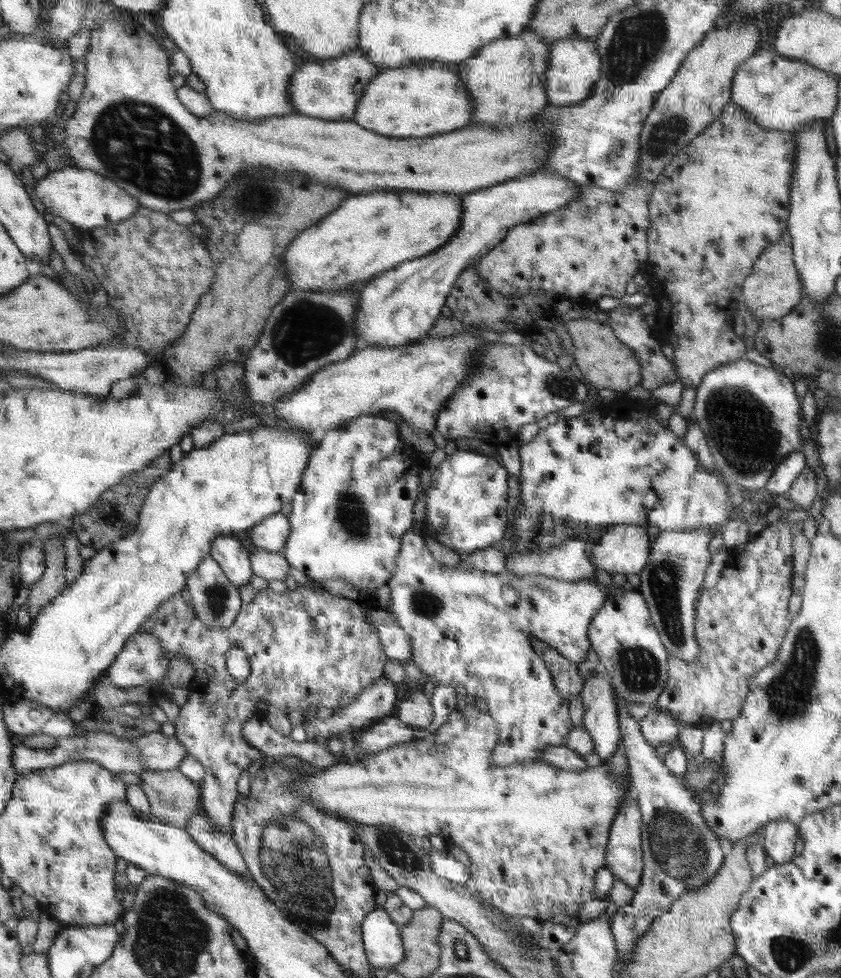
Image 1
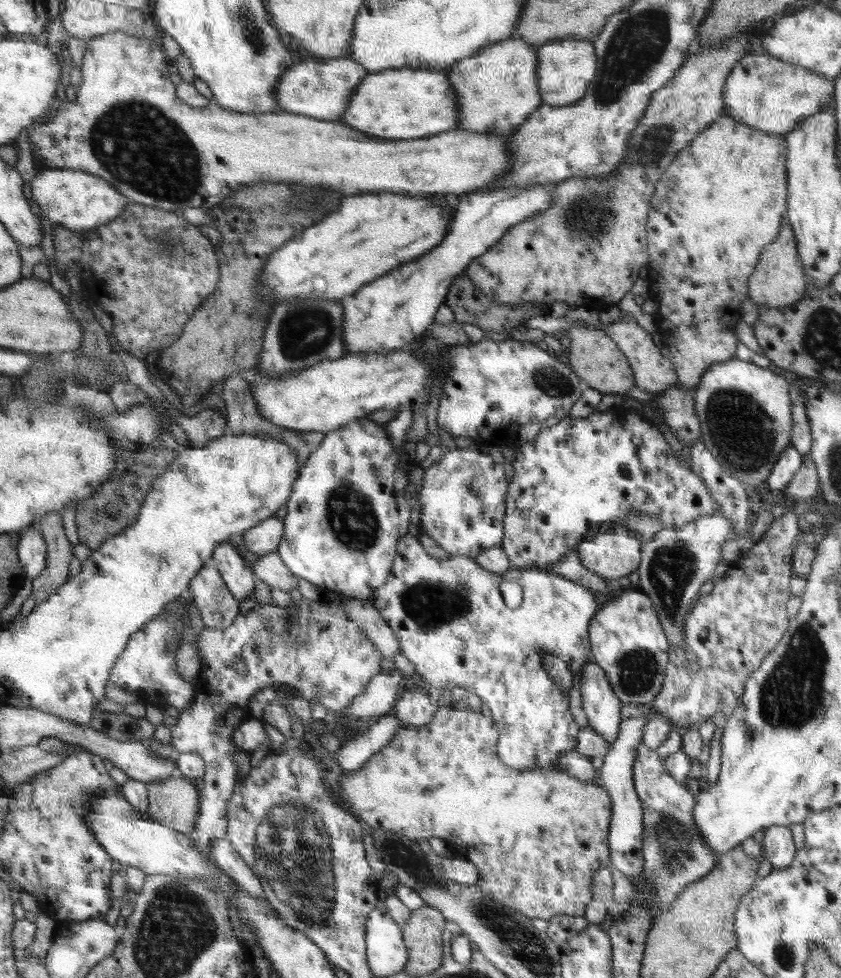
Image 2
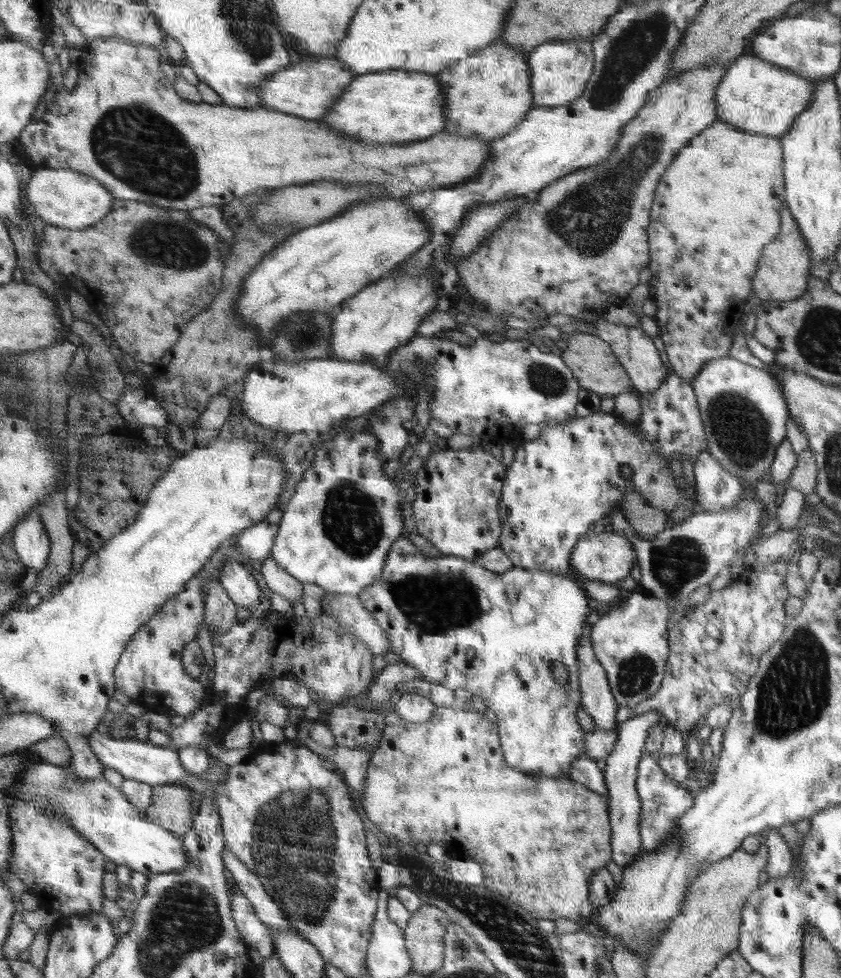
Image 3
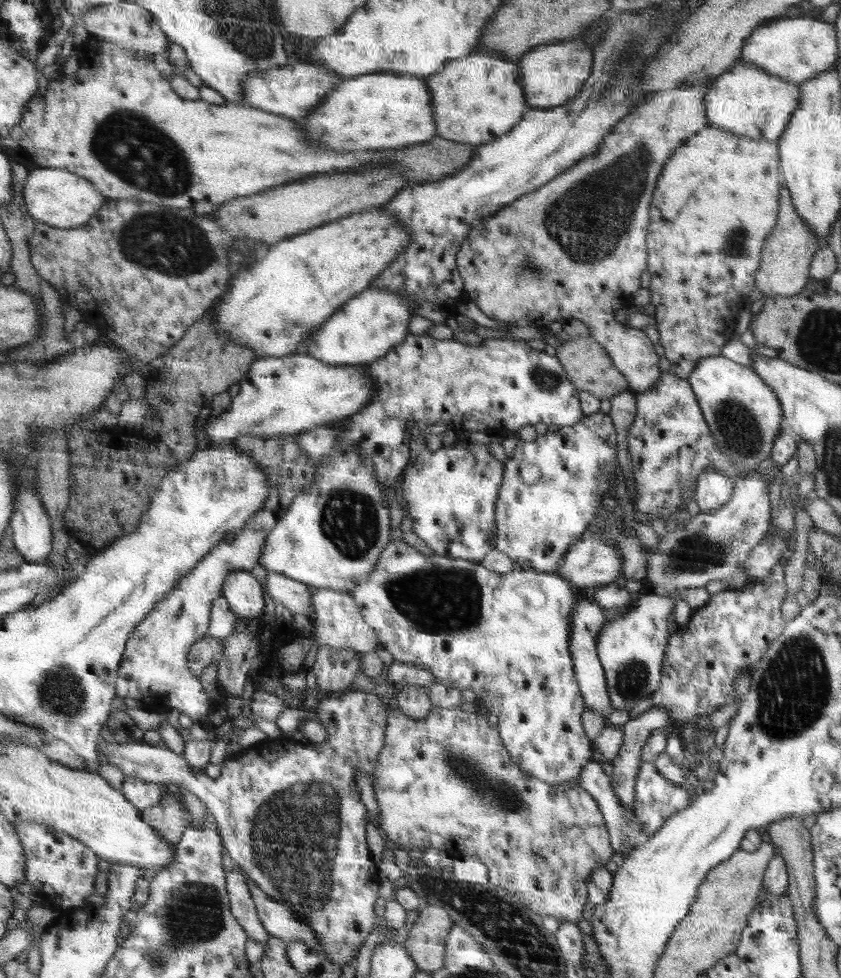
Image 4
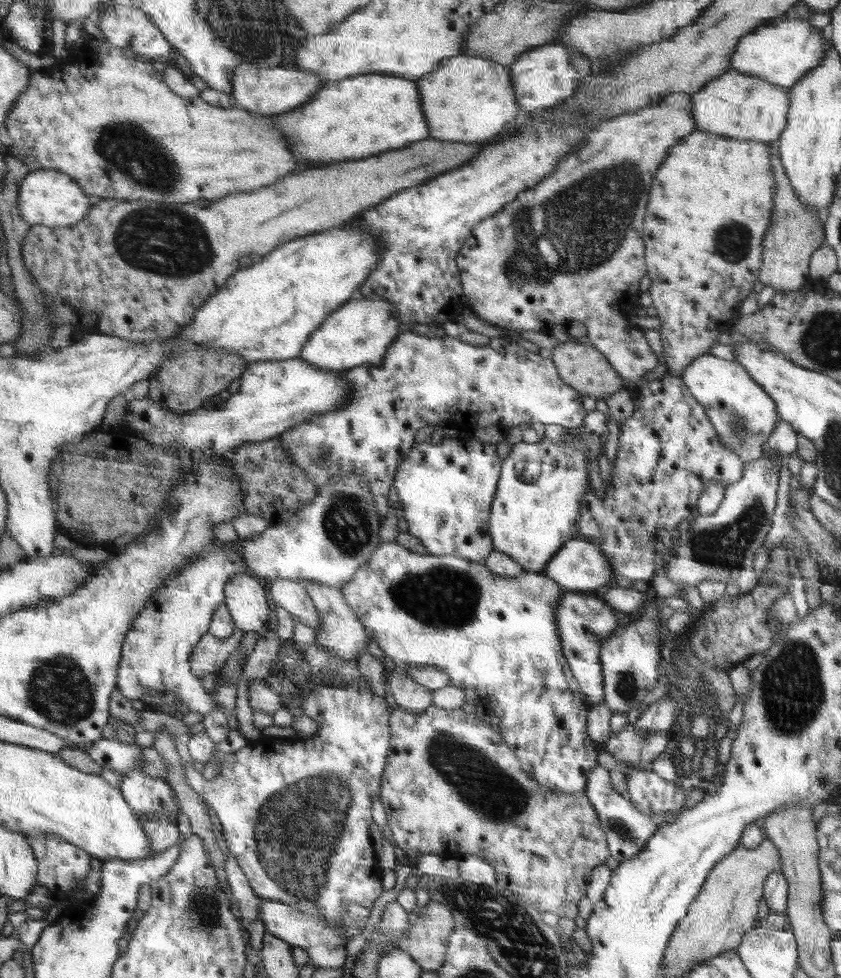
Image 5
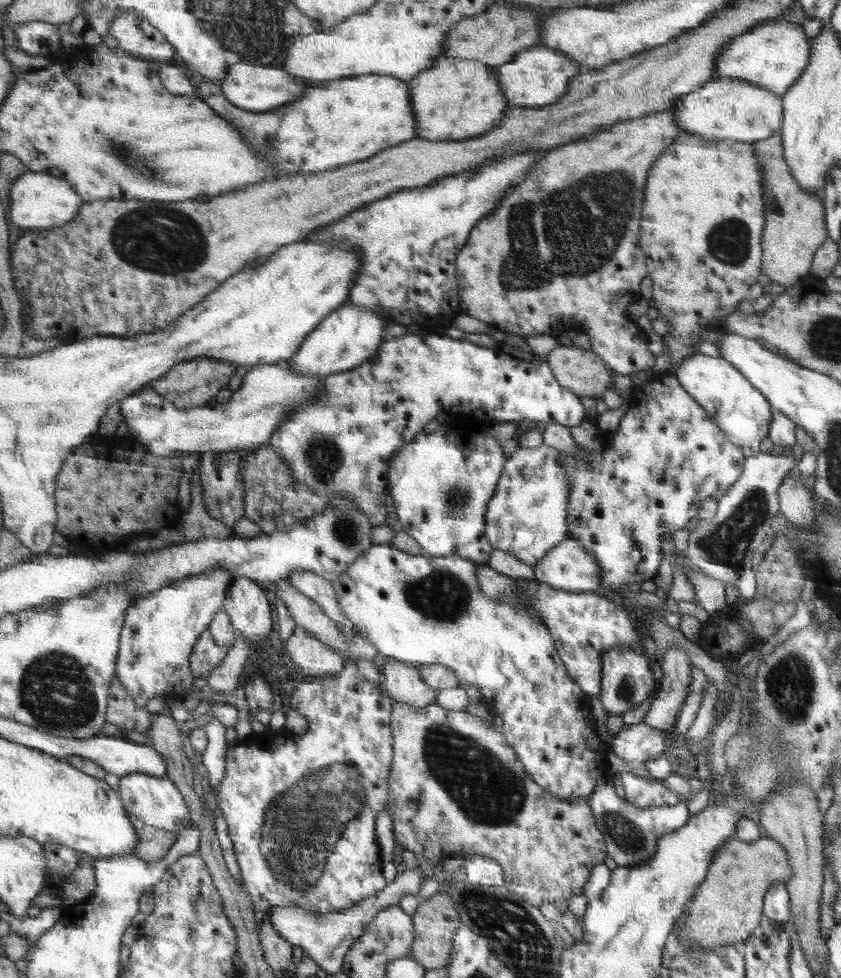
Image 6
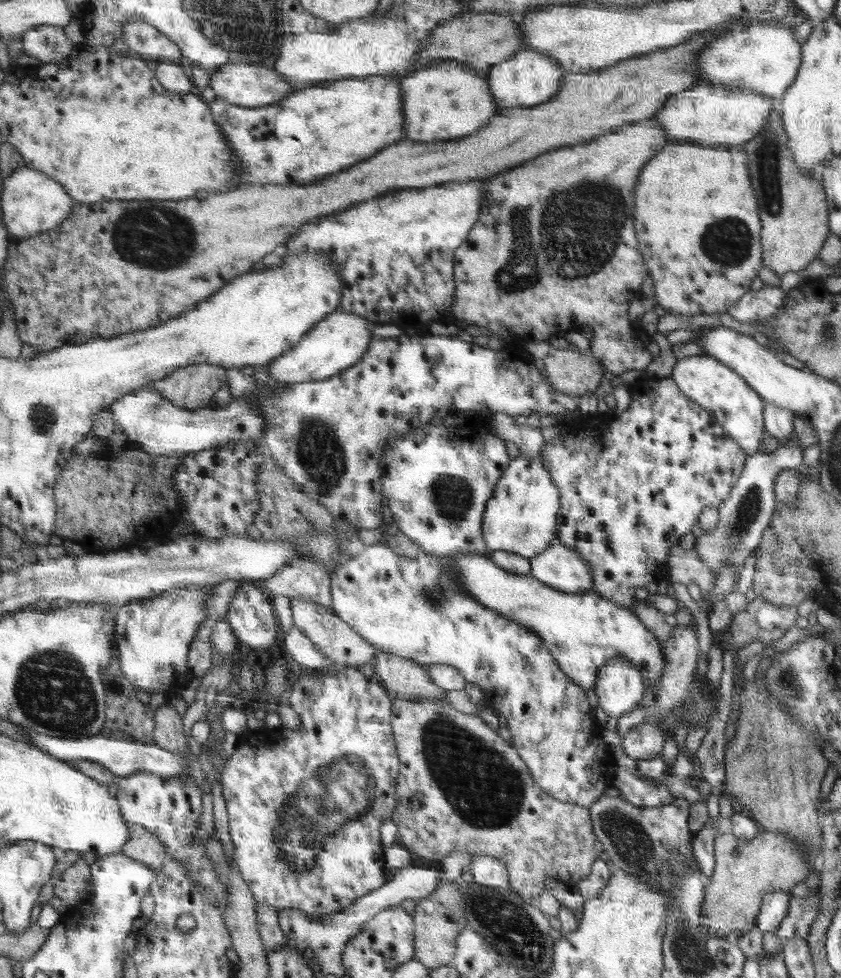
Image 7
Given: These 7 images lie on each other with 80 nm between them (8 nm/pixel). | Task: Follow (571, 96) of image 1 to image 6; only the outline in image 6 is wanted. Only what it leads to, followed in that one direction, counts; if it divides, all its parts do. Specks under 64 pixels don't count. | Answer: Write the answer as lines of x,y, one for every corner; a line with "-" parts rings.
541,46
518,53
512,61
500,65
497,70
509,106
524,109
541,108
546,104
553,105
569,92
572,78
583,71
578,62
574,62
560,50

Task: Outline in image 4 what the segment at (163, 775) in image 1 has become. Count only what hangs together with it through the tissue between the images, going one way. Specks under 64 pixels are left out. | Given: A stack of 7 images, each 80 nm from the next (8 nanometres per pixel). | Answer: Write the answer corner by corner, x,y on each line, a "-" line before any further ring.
166,786
161,803
149,809
141,811
146,823
150,823
160,831
168,843
178,844
184,833
190,828
190,815
178,792
170,786

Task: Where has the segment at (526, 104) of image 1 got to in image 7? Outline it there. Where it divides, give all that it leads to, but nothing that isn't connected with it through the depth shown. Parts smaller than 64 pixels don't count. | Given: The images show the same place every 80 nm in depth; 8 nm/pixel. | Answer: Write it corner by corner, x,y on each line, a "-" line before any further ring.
438,60
404,76
400,83
404,95
405,138
408,140
435,143
467,137
500,112
486,76
476,74
469,64
461,61

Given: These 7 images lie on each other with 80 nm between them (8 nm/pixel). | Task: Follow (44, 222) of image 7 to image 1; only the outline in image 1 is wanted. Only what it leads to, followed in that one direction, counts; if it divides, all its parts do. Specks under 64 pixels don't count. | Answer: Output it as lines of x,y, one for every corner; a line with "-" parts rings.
68,166
50,172
36,185
34,196
38,197
39,204
49,217
60,216
82,232
124,221
142,208
141,203
133,195
122,191
114,180
86,168

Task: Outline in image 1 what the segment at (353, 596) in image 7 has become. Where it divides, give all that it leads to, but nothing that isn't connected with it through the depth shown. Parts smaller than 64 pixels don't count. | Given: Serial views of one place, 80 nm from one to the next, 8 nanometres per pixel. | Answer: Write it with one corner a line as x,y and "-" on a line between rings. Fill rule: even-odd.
419,528
414,531
410,531
405,536
402,537
402,546
400,550
400,556
397,558
397,570
390,578
388,584
390,587
390,606
386,609
394,618
397,623
409,634
411,637
410,644
413,650
412,661
418,665
421,672
425,674
428,678
427,682
432,682
436,685
450,685
456,688
457,686
463,686
466,688
468,694
472,694
475,697
484,698
486,704
488,704
488,714
497,719
497,725
501,729
502,738
498,741
498,746
495,749
495,753
491,755
491,761
499,767
510,766
516,764
522,764
523,762
536,762
541,760
543,756
543,750
549,748
549,746
564,746
567,741
567,736
573,730
573,724
570,720
569,715
569,700
566,699
557,690
556,680
554,680
552,672
546,667
546,664
540,657
534,652
533,642
531,642
531,636
537,638
540,642
545,642
547,646
557,650
562,656
565,656
568,661
574,663
582,663
582,660
586,658
588,654
588,639
589,630
588,618
590,614
594,612
597,614
598,610
602,608
602,604
605,604
604,598
607,598
607,594
604,594
604,588
598,584
592,584
592,581
597,581
596,578
591,578
591,580
578,580
566,581
564,579
557,579
554,577
549,577
548,575
533,575
525,574
519,575
513,572
502,571
498,574
487,573
486,571
481,571
475,569
467,560
466,556
462,556
462,562
455,564
455,566
448,566
445,564
440,564
428,550
425,543
425,538
423,538
419,533
-
504,584
510,584
512,588
518,590
520,598
518,598
518,604
515,604
508,610
506,610
506,602
502,600
502,586

